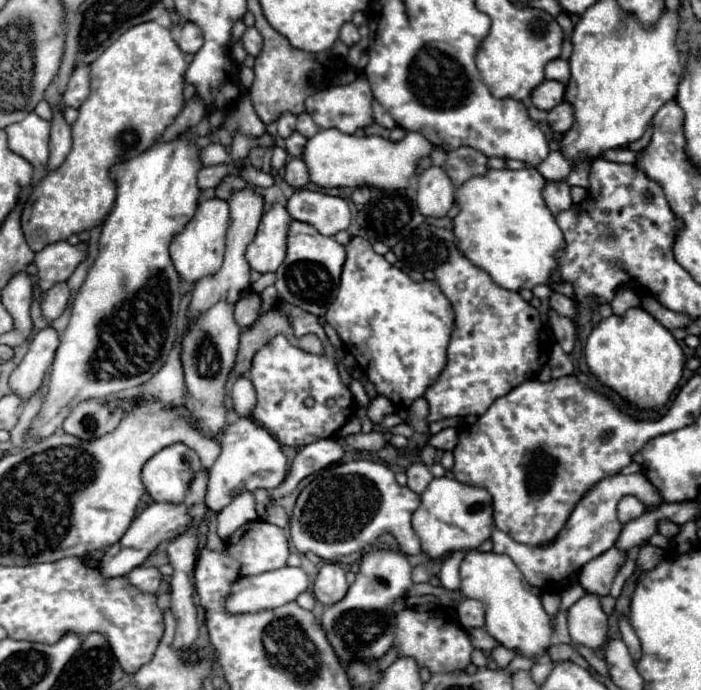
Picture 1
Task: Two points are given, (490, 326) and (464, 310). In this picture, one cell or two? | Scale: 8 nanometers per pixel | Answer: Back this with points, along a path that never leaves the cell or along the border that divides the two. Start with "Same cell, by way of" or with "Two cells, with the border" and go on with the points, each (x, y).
Same cell, by way of (487, 314)

